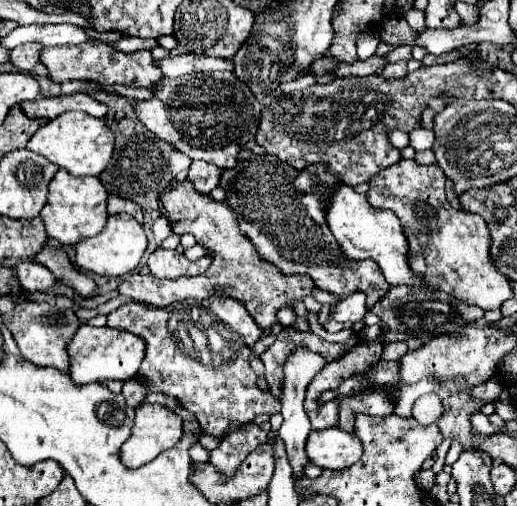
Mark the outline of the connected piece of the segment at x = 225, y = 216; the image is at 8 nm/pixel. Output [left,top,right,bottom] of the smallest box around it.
[118,180,314,336]

